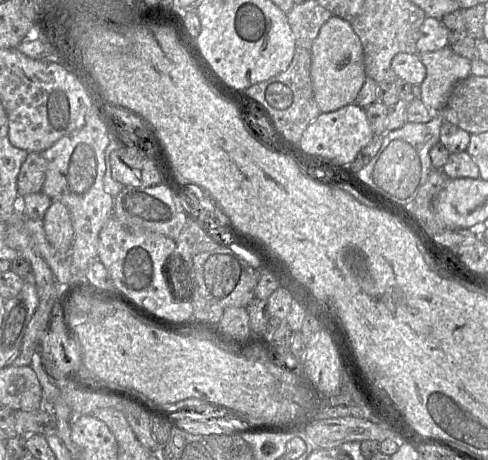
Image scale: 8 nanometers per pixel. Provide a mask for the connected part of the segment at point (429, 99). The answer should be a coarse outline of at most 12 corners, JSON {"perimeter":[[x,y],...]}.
{"perimeter":[[448,46],[418,55],[426,68],[420,99],[439,113],[471,60]]}

